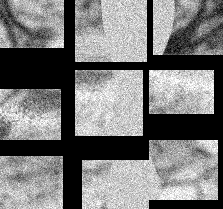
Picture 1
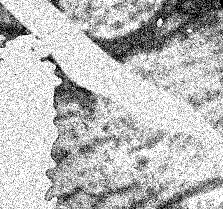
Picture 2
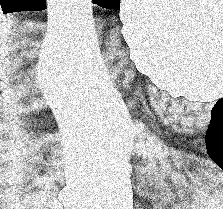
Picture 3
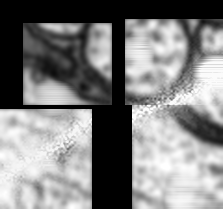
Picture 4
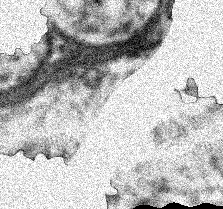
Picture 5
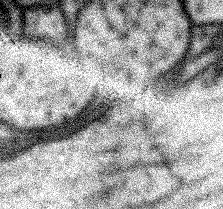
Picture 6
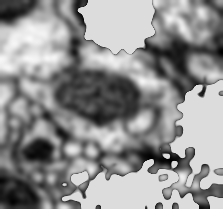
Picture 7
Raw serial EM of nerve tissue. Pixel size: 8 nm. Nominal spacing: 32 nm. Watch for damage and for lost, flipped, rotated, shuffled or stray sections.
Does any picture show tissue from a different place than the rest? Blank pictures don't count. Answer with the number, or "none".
7

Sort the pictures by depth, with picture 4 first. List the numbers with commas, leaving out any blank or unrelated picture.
4, 5, 2, 1, 6, 3

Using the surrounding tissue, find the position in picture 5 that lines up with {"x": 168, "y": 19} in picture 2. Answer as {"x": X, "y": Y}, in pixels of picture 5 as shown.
{"x": 160, "y": 22}

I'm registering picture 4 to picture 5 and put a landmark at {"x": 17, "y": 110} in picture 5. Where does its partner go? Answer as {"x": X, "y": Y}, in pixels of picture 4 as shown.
{"x": 208, "y": 147}

